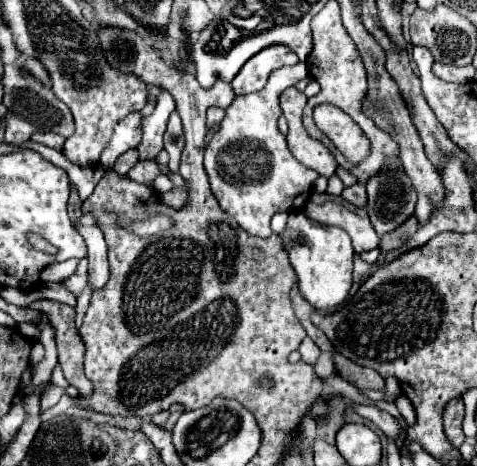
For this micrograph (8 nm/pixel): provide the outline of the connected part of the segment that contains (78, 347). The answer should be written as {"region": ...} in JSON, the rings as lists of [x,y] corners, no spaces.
{"region":[[[39,299],[29,307],[43,311],[55,329],[55,341],[59,349],[59,365],[63,367],[65,379],[69,385],[79,389],[79,397],[91,397],[93,385],[83,373],[83,355],[85,347],[75,329],[75,309],[51,299]]]}

